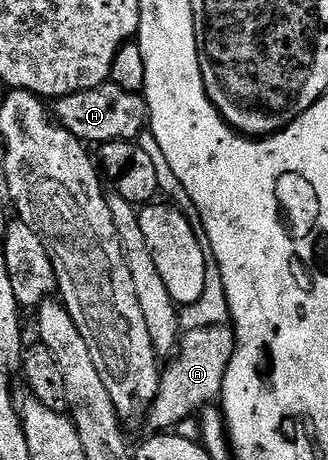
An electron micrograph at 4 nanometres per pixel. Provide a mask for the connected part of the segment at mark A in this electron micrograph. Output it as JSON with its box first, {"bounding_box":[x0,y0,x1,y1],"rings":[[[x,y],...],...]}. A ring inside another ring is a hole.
{"bounding_box":[147,325,236,432],"rings":[[[231,325],[211,326],[210,328],[194,328],[184,330],[178,343],[179,353],[171,359],[169,366],[163,367],[160,376],[160,390],[152,401],[152,409],[147,415],[149,422],[156,432],[168,432],[179,422],[184,422],[188,417],[221,397],[224,393],[226,372],[230,368],[230,360],[234,356],[236,347],[236,332]]]}

